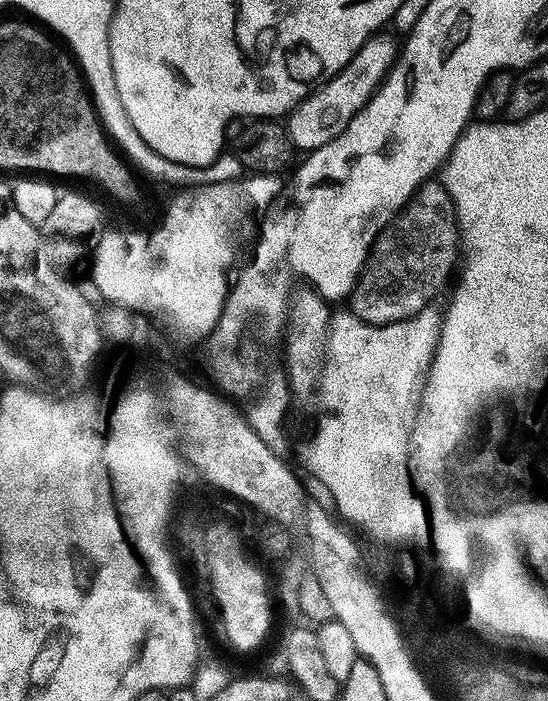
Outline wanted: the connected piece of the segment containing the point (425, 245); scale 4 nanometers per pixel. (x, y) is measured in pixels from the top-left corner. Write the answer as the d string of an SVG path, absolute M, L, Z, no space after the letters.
M430 179L380 233L352 290L350 310L367 324L397 324L419 316L444 287L449 287L458 268L461 244L454 202L443 182Z

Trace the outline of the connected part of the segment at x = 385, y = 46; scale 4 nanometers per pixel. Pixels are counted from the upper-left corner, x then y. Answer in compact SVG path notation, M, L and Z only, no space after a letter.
M377 34L368 39L341 72L327 77L319 86L313 87L304 101L288 113L286 131L292 140L293 149L300 151L301 148L301 153L307 154L315 148L326 146L326 142L342 134L350 118L354 118L354 114L358 114L358 110L362 110L362 106L370 102L370 98L380 89L380 83L387 78L388 71L395 66L396 57L400 54L401 45L398 40L396 44L397 37L384 35Z

